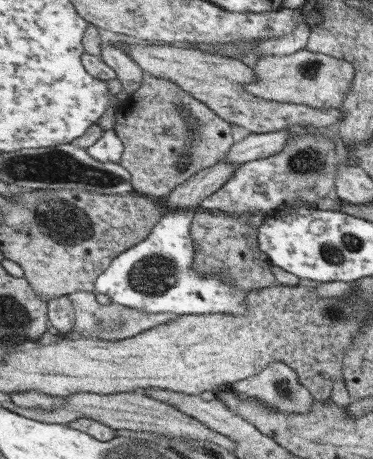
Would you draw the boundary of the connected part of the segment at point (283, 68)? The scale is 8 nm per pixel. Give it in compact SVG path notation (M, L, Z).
M306 48L288 56L268 54L256 58L252 62L252 68L258 74L258 80L248 86L254 96L282 104L304 104L310 108L340 108L356 76L354 66L350 62L332 58L328 54L310 52Z

